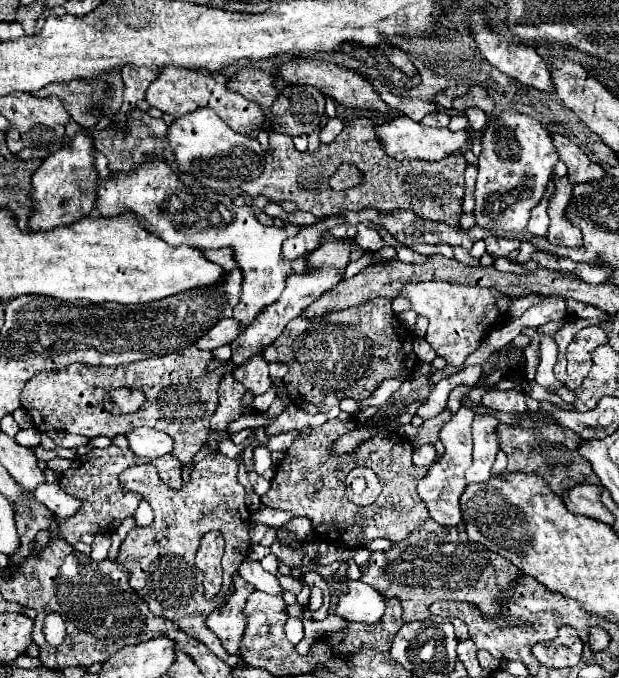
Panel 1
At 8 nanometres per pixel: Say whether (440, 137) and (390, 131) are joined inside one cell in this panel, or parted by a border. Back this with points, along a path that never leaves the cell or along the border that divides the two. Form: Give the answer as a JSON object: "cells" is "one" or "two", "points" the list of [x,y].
{"cells":"one","points":[[393,132]]}

